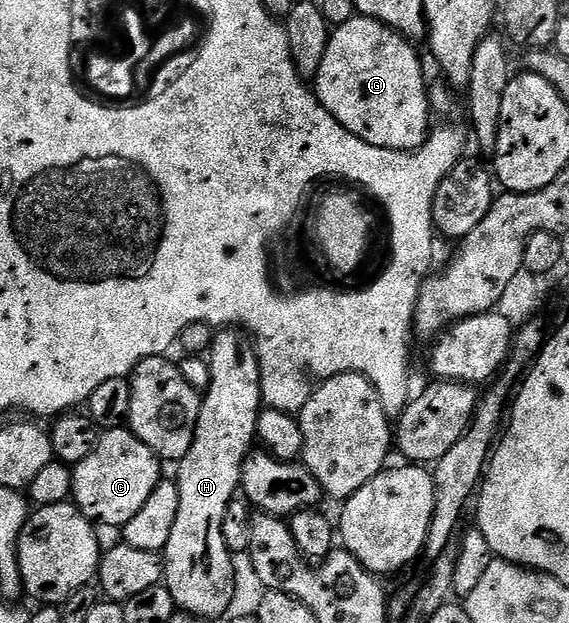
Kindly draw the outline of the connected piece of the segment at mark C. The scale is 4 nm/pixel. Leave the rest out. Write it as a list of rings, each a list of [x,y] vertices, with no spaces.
[[[131,429],[103,430],[95,451],[85,456],[83,462],[74,463],[71,489],[74,505],[100,527],[122,528],[153,496],[153,488],[161,480],[159,466],[161,459]]]

